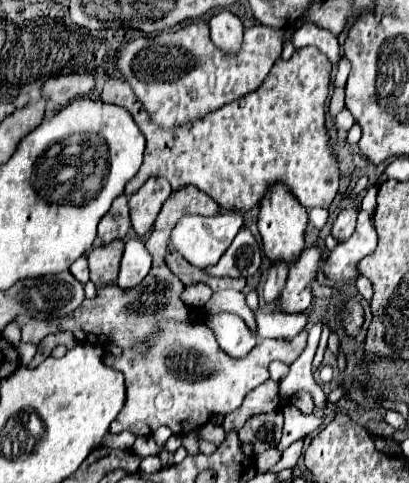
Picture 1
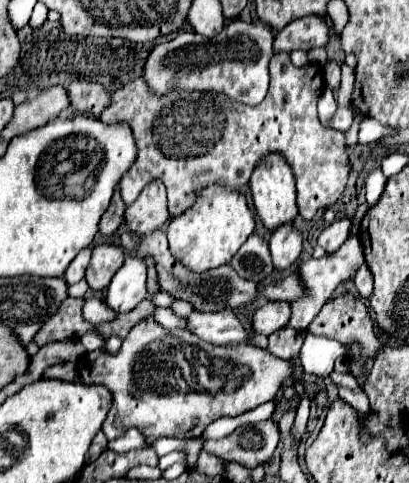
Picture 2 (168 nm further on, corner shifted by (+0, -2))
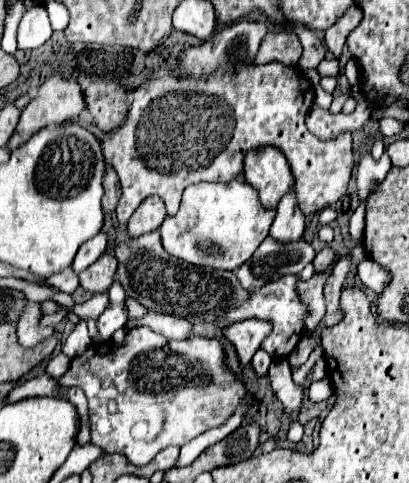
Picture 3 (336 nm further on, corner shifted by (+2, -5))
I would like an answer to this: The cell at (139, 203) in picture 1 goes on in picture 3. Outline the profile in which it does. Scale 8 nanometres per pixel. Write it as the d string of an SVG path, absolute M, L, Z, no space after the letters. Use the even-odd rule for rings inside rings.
M150 196L132 214L132 218L128 222L128 234L132 238L136 238L136 236L142 236L146 232L158 230L160 224L164 222L164 218L166 218L164 202L158 196Z

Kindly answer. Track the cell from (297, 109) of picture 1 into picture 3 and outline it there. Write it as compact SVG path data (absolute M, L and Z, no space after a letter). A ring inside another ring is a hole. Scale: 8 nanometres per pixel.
M270 62L264 66L242 68L238 74L216 72L208 78L154 78L144 80L134 90L126 122L112 132L102 136L102 150L106 162L118 172L122 184L122 198L116 206L116 218L126 224L132 212L148 196L160 196L166 204L168 216L174 216L180 206L182 190L196 182L230 182L244 172L244 156L248 150L262 146L276 146L290 162L294 174L294 190L304 216L316 214L318 210L338 202L350 182L352 160L352 136L338 136L334 140L318 140L306 128L308 106L312 106L314 88L302 76L296 66L284 66L282 62Z

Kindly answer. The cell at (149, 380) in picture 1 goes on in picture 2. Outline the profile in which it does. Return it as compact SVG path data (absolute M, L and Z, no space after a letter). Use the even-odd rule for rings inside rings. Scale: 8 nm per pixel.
M142 319L138 325L134 325L122 341L118 353L112 355L104 349L84 353L76 367L84 385L104 385L112 393L112 407L102 423L106 439L116 439L128 427L136 427L150 445L160 437L200 437L202 431L218 417L238 417L262 403L272 401L284 379L290 377L290 363L274 357L266 349L246 343L218 347L194 337L184 329L166 331L152 319Z

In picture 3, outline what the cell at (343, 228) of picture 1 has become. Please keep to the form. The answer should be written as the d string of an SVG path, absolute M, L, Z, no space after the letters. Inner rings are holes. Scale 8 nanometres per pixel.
M324 246L324 248L316 254L316 258L314 258L314 268L316 268L316 272L326 270L326 268L330 266L332 258L334 258L334 250L332 250L330 246Z

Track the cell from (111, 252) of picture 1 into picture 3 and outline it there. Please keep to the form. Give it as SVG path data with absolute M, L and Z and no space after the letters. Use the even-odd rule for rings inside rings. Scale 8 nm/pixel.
M104 252L92 266L88 266L84 272L80 272L80 286L92 294L106 292L116 276L118 260L112 252Z

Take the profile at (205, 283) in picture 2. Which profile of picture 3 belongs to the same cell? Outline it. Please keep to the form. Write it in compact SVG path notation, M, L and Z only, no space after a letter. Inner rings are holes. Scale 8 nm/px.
M158 230L120 242L114 254L120 260L118 280L130 298L136 298L140 304L154 312L180 316L190 320L192 324L214 322L218 316L224 316L228 310L244 304L244 300L248 300L250 296L250 292L236 280L234 272L200 268L172 258L162 248Z

